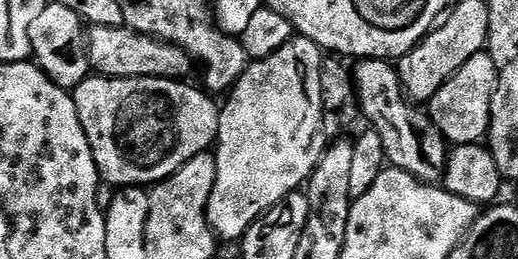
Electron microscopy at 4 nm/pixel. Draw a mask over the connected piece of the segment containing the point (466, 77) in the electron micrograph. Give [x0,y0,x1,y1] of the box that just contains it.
[427,52,497,146]

